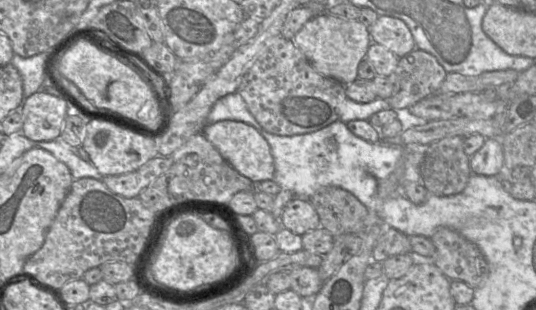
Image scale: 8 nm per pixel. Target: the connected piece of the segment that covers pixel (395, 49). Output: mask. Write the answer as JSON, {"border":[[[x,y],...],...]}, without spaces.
{"border":[[[379,16],[369,28],[372,42],[384,46],[398,58],[416,48],[413,35],[404,21],[391,16]]]}

